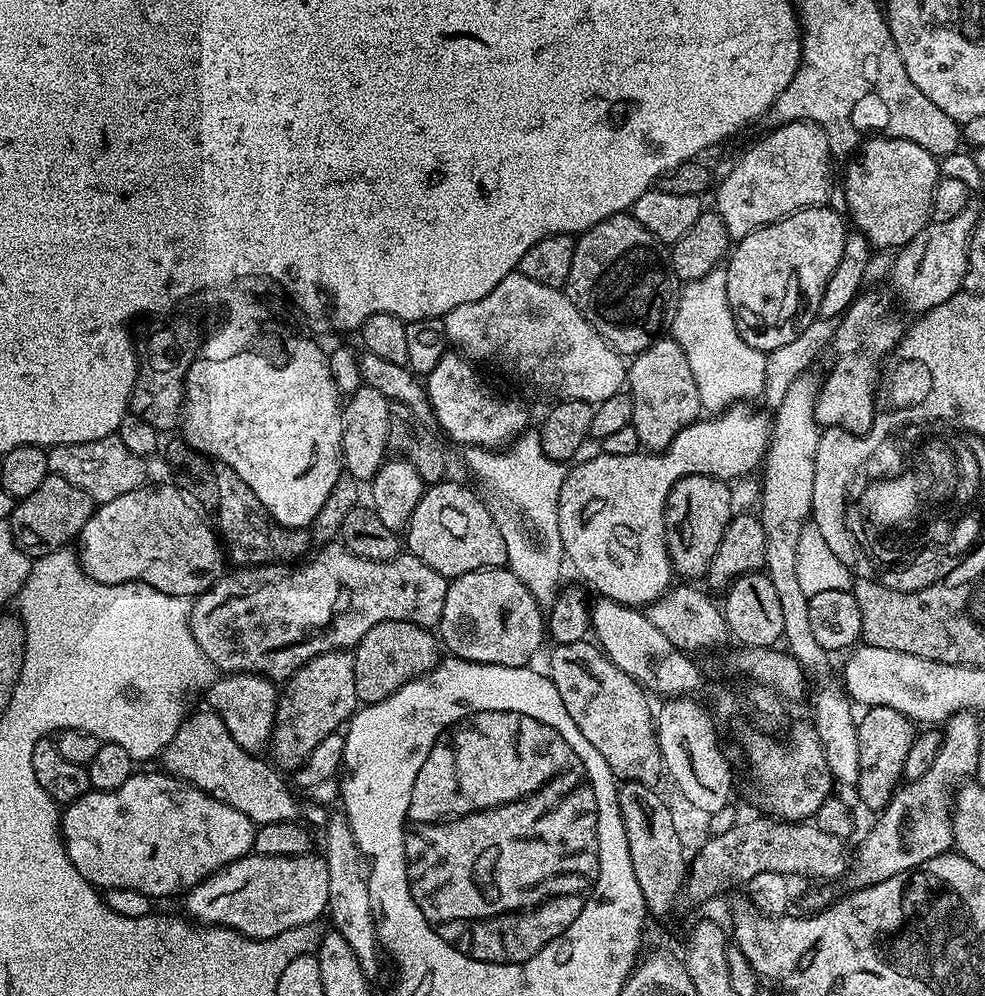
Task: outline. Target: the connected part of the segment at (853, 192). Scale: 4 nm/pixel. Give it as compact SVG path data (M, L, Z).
M873 135L863 141L858 155L849 159L847 164L844 196L856 223L853 225L868 239L873 249L899 250L932 220L934 190L942 178L940 166L937 157L922 150L915 140Z

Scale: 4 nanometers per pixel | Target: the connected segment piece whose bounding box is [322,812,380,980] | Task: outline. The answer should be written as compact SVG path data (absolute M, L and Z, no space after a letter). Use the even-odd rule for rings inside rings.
M333 813L324 825L324 848L322 854L327 862L329 875L329 893L327 895L327 913L332 918L333 929L342 934L350 945L350 950L357 955L358 964L369 980L378 974L377 954L380 954L379 937L376 934L375 909L372 907L367 869L360 848L357 846L353 832L349 828L347 817Z

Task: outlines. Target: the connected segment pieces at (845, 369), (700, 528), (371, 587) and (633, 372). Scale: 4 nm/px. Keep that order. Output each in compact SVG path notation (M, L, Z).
M868 290L857 296L839 317L836 335L830 345L830 352L836 357L832 360L828 377L819 381L816 393L816 421L821 429L841 428L861 436L869 432L872 420L877 416L876 379L880 376L880 359L899 345L906 324L894 313L880 308L880 300L875 294L875 291Z
M683 476L670 490L668 509L666 510L668 553L672 559L672 567L677 577L703 577L707 573L710 562L714 562L714 554L718 554L718 546L722 542L722 534L726 534L726 526L734 515L732 492L728 488L731 487L725 481L716 480L712 476Z
M328 542L321 548L324 548L321 552L313 551L295 566L275 562L260 567L237 567L195 597L189 617L194 642L198 642L202 654L215 668L224 674L267 676L280 682L316 656L355 649L366 630L378 626L378 622L409 620L429 630L439 625L450 580L438 574L438 570L430 570L417 556L401 554L393 560L374 562L358 558L340 542Z
M657 338L646 350L631 357L627 387L632 397L632 423L638 430L641 449L663 452L686 426L701 419L702 407L689 359L673 338Z

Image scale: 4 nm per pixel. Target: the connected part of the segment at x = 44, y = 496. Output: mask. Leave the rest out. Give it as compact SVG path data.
M49 474L34 494L23 497L17 503L10 517L12 537L27 556L39 558L71 545L71 540L73 543L79 537L93 511L94 501L86 490L74 486L74 482L66 482L66 478Z

